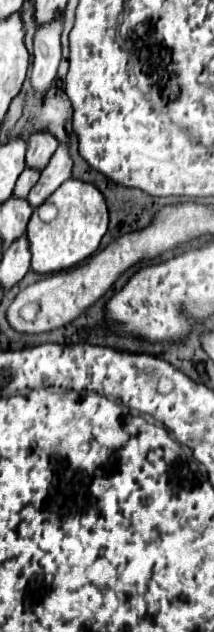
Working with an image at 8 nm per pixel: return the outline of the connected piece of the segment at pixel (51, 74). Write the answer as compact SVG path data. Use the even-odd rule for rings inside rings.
M64 18L52 26L52 30L38 30L34 36L34 66L30 84L34 92L46 92L56 78L56 70L60 64L60 32Z

